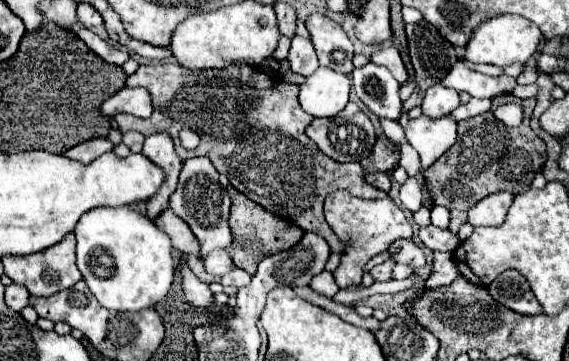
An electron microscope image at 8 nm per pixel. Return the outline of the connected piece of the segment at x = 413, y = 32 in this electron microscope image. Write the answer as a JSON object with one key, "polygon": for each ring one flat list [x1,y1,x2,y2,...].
{"polygon":[[428,21,406,25,406,35,410,59,416,73,416,91,404,103,404,111,408,111,414,105,420,105,424,91,430,85,442,81,452,69,452,65,458,61,454,45,446,41]]}

